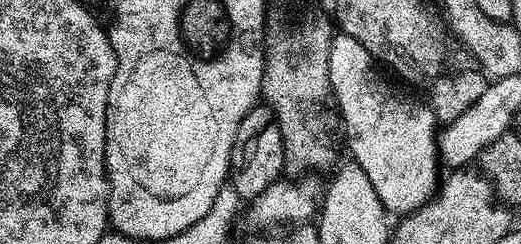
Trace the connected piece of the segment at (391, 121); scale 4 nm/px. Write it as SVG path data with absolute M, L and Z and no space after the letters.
M334 34L331 41L331 51L327 57L327 69L331 73L331 89L333 95L337 98L337 109L341 112L341 125L343 128L343 143L351 154L352 162L358 163L363 169L363 173L367 173L367 178L371 181L371 185L375 185L375 193L379 193L379 201L383 201L386 212L394 213L398 211L398 216L404 217L411 211L417 211L425 203L430 202L436 196L439 190L439 179L437 181L437 163L439 167L439 124L433 115L433 110L429 108L428 102L417 99L408 99L405 95L400 95L383 76L380 75L378 64L375 62L373 55L367 53L367 49L363 49L363 45L359 45L359 41L355 41L355 37L347 37L346 35Z

